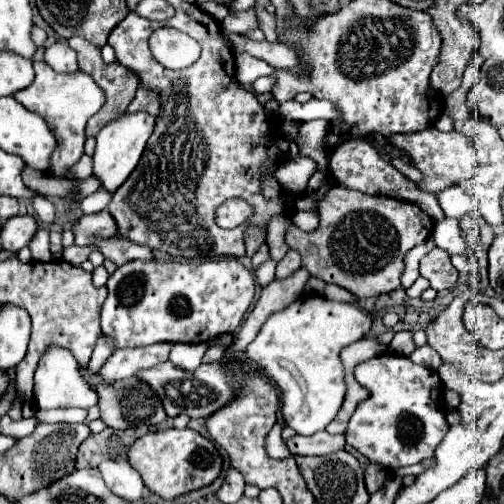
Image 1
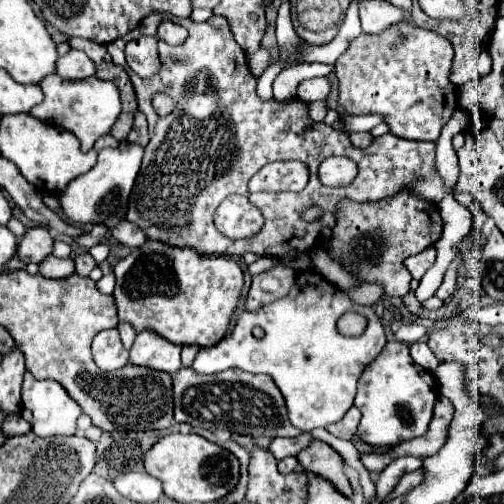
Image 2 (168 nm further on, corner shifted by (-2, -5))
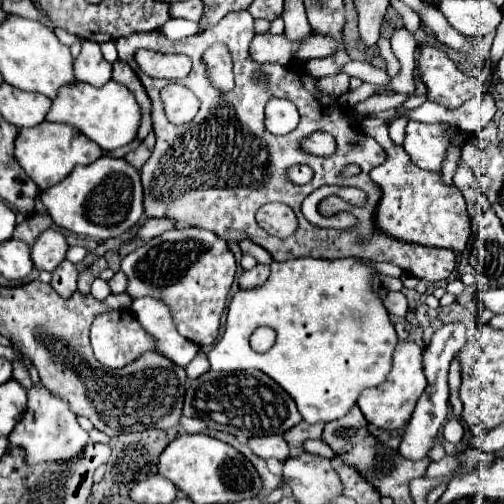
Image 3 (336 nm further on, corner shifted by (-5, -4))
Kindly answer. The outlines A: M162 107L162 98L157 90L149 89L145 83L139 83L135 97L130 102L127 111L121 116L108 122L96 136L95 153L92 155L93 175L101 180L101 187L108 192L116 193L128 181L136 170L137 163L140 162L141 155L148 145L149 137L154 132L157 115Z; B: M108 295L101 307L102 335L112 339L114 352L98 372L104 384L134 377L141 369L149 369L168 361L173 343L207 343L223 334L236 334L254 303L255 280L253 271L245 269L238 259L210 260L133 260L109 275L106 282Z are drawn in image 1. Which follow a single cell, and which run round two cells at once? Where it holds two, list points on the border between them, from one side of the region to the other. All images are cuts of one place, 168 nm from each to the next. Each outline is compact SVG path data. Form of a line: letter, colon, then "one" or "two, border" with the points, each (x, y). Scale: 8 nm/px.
A: two, border (127, 111), (145, 110), (156, 117)
B: two, border (172, 343), (157, 342), (155, 344), (122, 347), (114, 350)

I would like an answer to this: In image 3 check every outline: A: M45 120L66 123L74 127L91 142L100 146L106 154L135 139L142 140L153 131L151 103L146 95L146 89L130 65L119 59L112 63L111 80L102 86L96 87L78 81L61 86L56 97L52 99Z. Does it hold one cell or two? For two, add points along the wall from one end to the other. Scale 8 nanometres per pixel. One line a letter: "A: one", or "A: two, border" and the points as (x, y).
A: two, border (111, 79), (125, 85), (137, 103), (140, 121), (135, 138)

